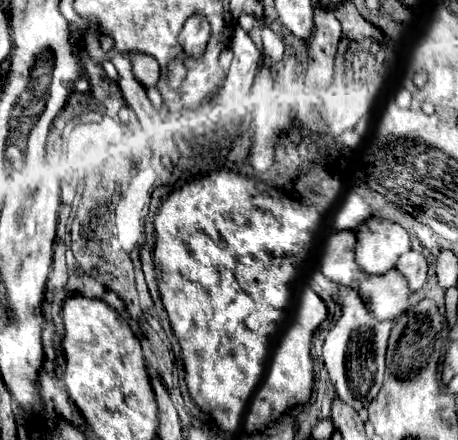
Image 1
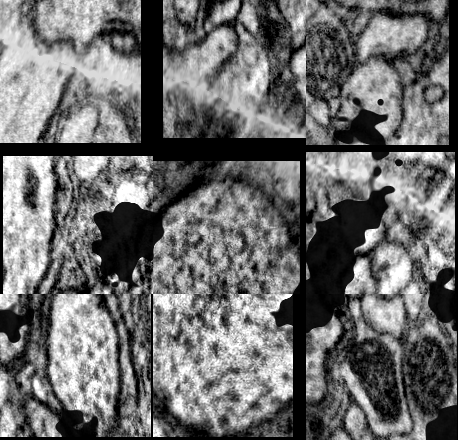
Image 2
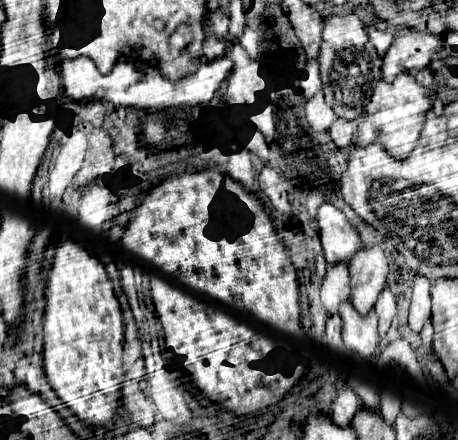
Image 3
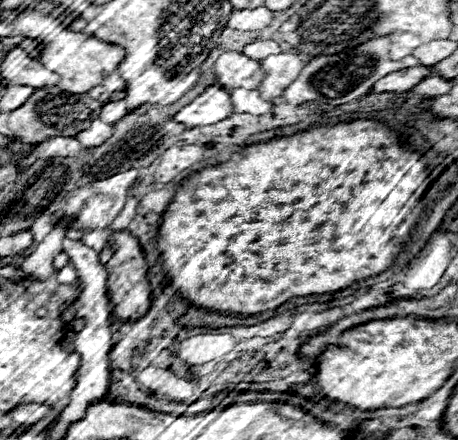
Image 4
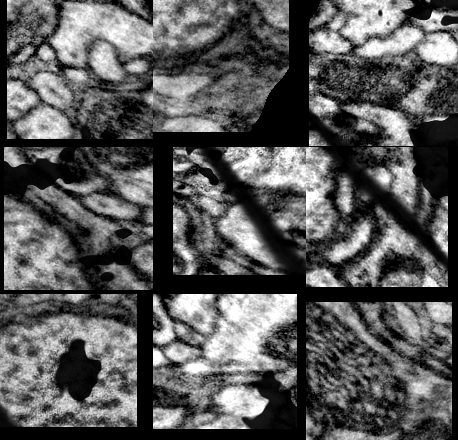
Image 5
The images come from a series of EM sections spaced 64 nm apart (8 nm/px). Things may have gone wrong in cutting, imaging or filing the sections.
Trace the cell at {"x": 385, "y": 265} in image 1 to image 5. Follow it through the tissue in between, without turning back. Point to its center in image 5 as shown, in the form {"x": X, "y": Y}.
{"x": 16, "y": 101}

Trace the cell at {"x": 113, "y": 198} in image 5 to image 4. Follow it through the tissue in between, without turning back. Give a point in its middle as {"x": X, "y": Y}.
{"x": 403, "y": 80}

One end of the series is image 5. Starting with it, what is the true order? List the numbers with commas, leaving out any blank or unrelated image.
5, 4, 3, 2, 1

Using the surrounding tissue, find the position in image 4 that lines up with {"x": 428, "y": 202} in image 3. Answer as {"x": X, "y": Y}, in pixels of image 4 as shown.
{"x": 169, "y": 20}

